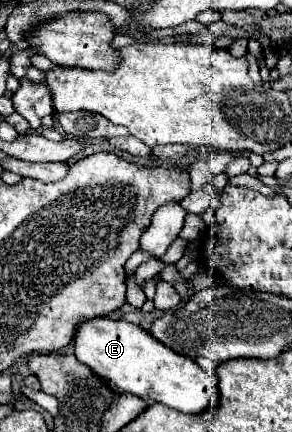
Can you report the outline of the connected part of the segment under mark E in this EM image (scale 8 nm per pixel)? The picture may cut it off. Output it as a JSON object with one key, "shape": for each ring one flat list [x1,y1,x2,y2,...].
{"shape":[[82,320,74,334,74,354,82,364,90,366,118,390,160,402,186,414,198,414,212,408,218,396,216,374,204,372,194,360,176,354,150,336,150,332,126,320]]}

